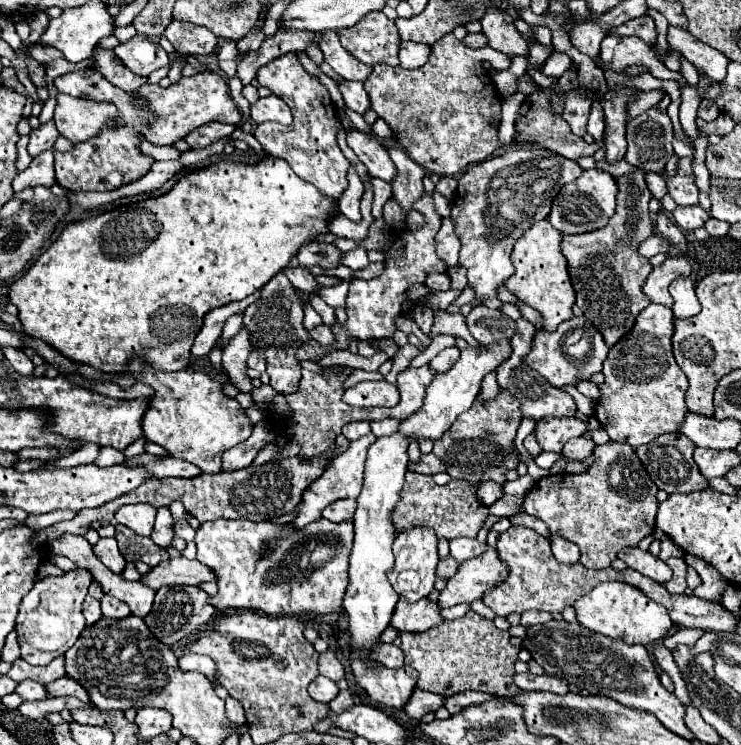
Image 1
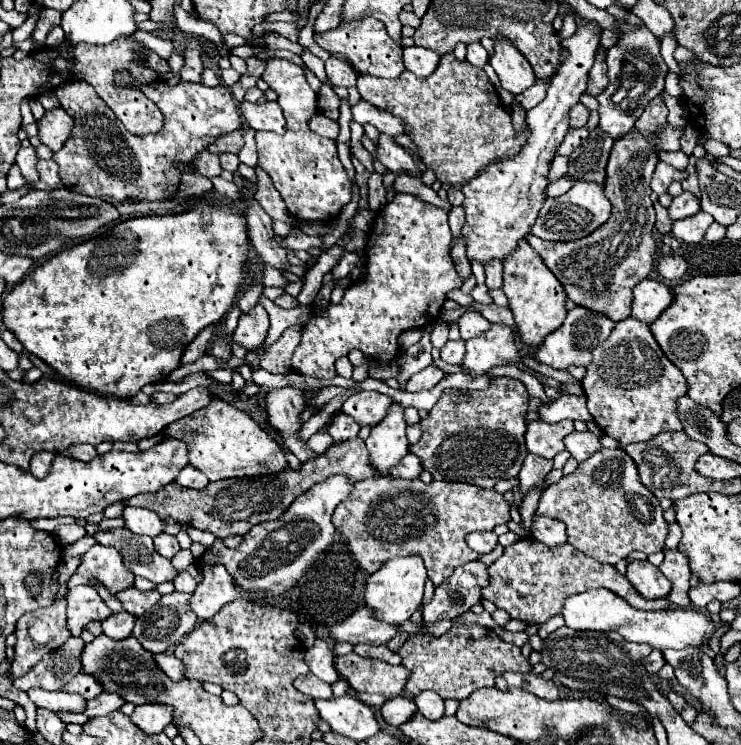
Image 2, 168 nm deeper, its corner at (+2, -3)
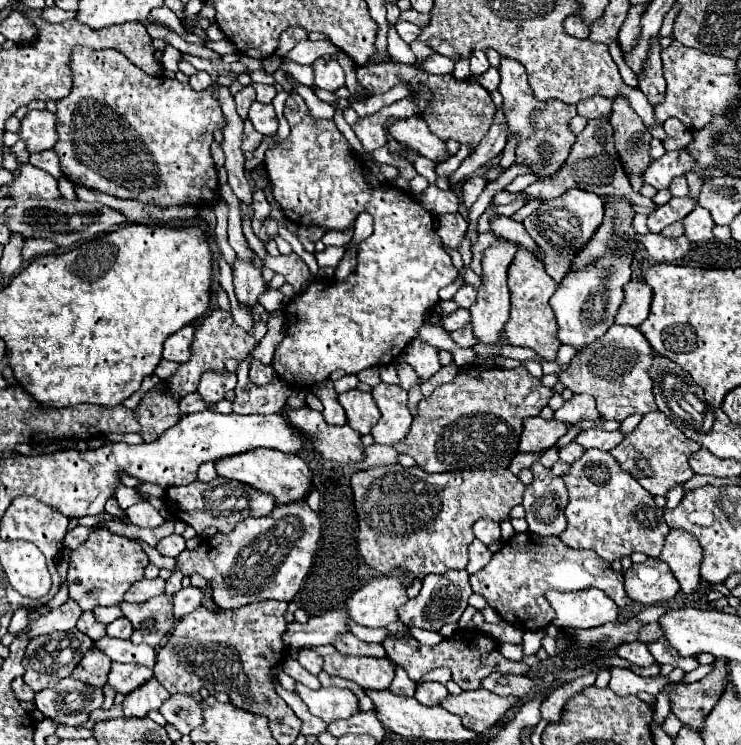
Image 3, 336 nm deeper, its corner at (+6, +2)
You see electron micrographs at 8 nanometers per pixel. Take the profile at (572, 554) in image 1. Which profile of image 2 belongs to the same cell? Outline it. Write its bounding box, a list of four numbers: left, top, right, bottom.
[530,513,566,547]

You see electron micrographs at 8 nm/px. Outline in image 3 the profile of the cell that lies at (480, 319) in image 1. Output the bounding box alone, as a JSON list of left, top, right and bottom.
[442,308,470,332]

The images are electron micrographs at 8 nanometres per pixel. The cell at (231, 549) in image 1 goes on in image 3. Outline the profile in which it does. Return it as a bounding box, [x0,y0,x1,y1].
[174,586,204,618]

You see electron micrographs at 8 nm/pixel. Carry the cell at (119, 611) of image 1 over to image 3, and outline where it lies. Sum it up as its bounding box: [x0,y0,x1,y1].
[106,618,132,640]

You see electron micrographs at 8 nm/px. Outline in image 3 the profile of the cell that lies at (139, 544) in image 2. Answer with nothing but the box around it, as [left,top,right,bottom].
[64,526,94,548]

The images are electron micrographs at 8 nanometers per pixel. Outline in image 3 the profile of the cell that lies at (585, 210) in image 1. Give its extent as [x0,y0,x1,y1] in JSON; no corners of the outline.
[524,188,604,282]

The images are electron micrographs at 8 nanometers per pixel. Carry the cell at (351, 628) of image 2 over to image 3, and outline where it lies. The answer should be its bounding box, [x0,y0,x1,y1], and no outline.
[284,608,350,648]

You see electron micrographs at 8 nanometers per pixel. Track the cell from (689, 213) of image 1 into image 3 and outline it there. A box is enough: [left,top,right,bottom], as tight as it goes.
[682,206,712,242]

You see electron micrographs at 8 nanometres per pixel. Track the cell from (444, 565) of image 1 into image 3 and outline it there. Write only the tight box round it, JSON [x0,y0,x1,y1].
[350,464,524,584]

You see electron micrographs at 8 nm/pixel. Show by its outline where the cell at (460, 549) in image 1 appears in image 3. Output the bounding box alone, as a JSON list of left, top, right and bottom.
[474,520,500,544]

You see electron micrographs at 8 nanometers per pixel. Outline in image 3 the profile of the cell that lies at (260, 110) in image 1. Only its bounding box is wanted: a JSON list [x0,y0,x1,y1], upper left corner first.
[248,102,278,134]

